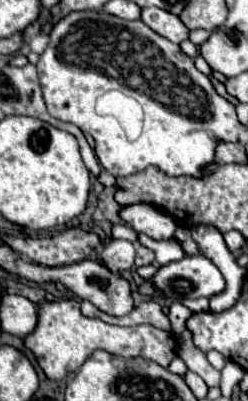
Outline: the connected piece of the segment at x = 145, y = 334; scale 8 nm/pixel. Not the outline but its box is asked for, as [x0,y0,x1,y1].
[24,299,176,381]

